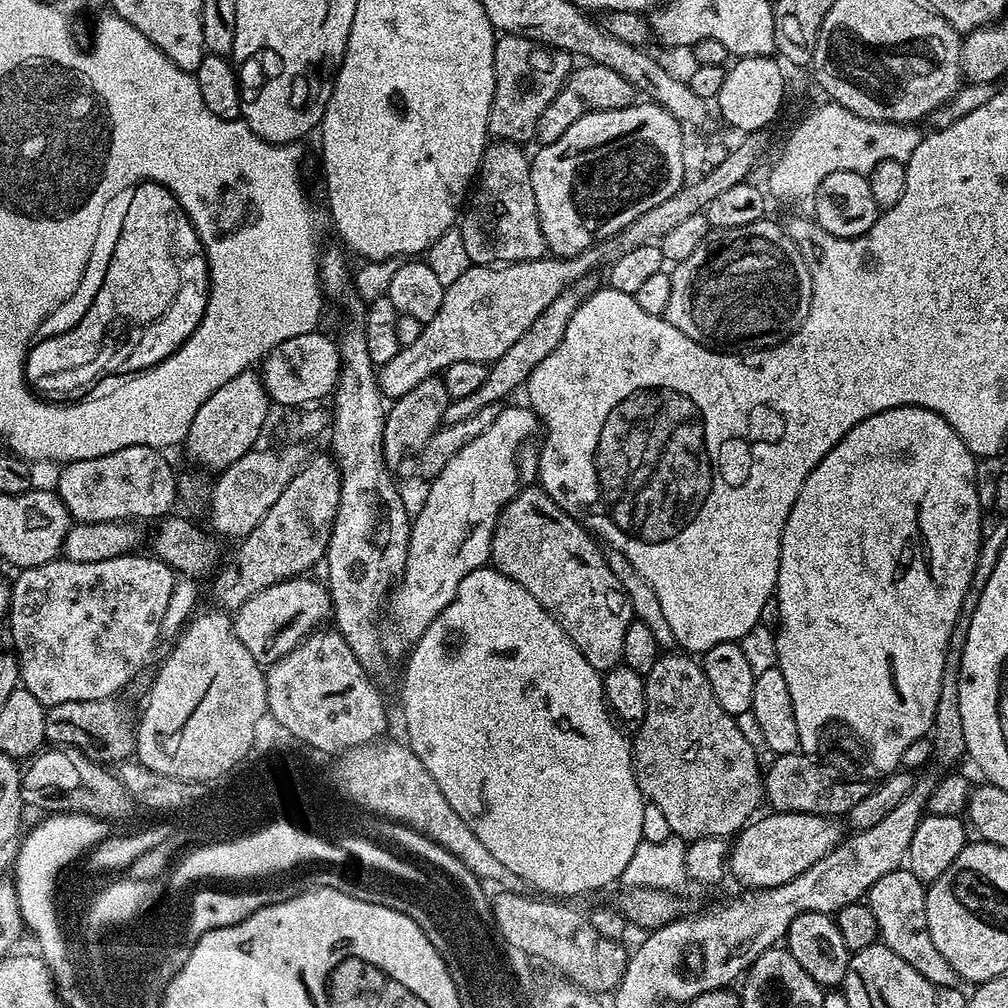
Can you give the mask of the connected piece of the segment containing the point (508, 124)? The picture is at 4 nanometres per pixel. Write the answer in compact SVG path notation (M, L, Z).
M507 34L501 35L496 41L496 49L494 50L494 74L496 75L496 97L492 103L490 110L490 118L488 119L489 133L497 140L509 140L515 144L524 146L527 145L527 140L531 141L536 135L536 123L538 118L542 118L542 110L546 110L546 106L550 106L550 102L554 102L554 94L558 94L558 90L562 90L562 86L568 81L568 73L573 71L574 63L573 57L567 52L558 50L557 48L550 48L546 44L539 44L537 40L528 40L524 36L509 36Z

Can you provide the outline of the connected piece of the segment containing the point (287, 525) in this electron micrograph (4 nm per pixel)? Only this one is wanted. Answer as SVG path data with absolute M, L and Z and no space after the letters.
M328 454L313 455L304 469L292 479L290 486L282 490L278 502L266 510L262 522L258 522L252 535L239 541L240 552L234 553L232 561L228 565L225 563L215 573L211 581L215 607L235 610L242 606L242 602L258 594L258 590L266 590L266 586L311 573L308 571L319 560L321 563L328 551L332 517L338 510L339 497L340 469L335 459Z

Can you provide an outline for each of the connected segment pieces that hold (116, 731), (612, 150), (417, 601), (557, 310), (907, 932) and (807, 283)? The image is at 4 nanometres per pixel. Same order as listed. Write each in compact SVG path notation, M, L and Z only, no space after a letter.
M112 698L94 702L62 702L47 709L44 713L45 741L52 746L80 752L96 766L116 766L127 761L136 751L137 725L134 716L116 702Z
M637 102L622 110L586 114L586 118L578 118L558 142L537 147L536 156L534 152L531 157L532 185L547 251L557 258L585 252L601 238L611 238L623 232L638 214L654 210L658 202L666 202L670 194L684 187L686 144L684 148L683 134L682 125L660 105Z
M527 406L521 408L501 407L496 413L494 422L478 434L427 485L428 493L420 504L420 509L415 509L410 542L406 554L406 566L400 573L399 580L391 589L386 600L387 611L392 611L392 620L396 623L396 632L405 636L408 642L415 642L426 634L430 622L450 606L452 599L458 594L458 586L462 586L462 578L474 570L485 567L492 555L492 535L500 512L509 502L523 492L537 479L540 470L538 455L538 433L542 425L536 418L536 413Z
M589 274L578 278L573 284L569 284L566 290L562 290L562 294L558 294L558 298L554 298L554 302L550 302L550 306L546 306L546 310L542 310L542 314L534 318L534 322L530 322L530 330L526 330L526 334L522 334L522 338L518 338L518 342L514 342L514 346L510 346L502 357L492 362L482 386L464 398L449 401L443 415L443 425L462 422L463 419L470 418L475 411L482 410L483 406L497 405L512 392L518 391L519 388L521 391L527 385L534 366L538 366L538 362L550 358L550 354L558 350L558 342L562 342L562 334L566 334L566 326L570 326L570 318L574 318L574 310L578 310L580 303L596 291L598 281L594 277L595 275Z
M901 866L890 873L882 874L874 886L870 886L866 897L868 909L874 914L876 925L880 931L879 939L902 962L914 966L922 978L926 978L936 988L955 988L958 977L950 962L942 958L938 946L934 946L934 938L930 938L930 930L926 922L926 898L928 897L926 885L907 867Z
M765 218L758 222L750 222L750 226L711 229L708 236L702 238L702 242L698 242L698 247L695 248L694 254L690 254L690 258L686 258L671 269L670 302L666 302L666 310L663 317L670 322L670 326L682 330L682 334L686 334L686 338L694 338L694 342L699 344L705 346L731 346L736 350L744 350L751 346L753 349L759 350L762 348L773 348L775 344L781 344L783 340L787 340L789 336L794 335L802 326L802 322L810 310L811 301L812 279L808 273L807 260L804 259L804 255L798 250L796 243L789 238L787 231L781 225L779 228L771 218Z

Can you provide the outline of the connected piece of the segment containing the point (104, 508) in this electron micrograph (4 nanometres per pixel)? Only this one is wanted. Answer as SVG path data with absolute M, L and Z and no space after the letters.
M149 444L126 446L122 450L114 450L114 454L106 454L98 458L74 460L63 465L60 477L56 480L54 491L66 506L68 515L73 521L81 524L90 522L110 522L111 520L130 520L145 522L144 520L159 521L169 515L174 506L177 507L177 479L178 472L172 469L165 453L159 448L151 448Z

